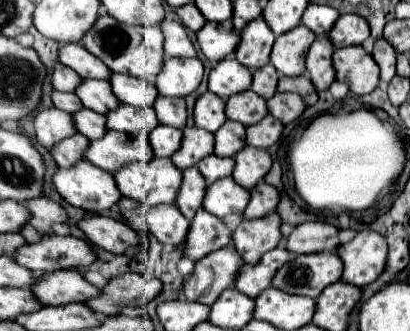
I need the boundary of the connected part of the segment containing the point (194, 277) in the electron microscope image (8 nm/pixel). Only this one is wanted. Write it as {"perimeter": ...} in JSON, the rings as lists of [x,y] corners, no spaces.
{"perimeter":[[[233,245],[209,253],[197,261],[195,271],[183,285],[181,299],[199,301],[205,305],[215,303],[215,299],[233,285],[235,275],[243,265],[245,261],[239,259]]]}

